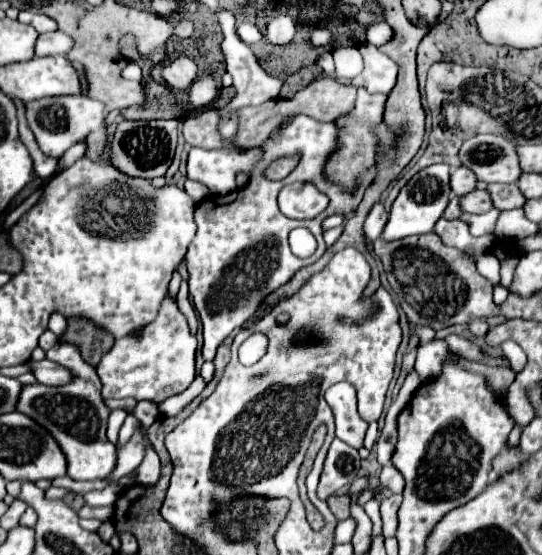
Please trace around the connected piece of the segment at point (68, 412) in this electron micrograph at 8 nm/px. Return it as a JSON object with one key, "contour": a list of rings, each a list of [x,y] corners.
{"contour":[[[60,341],[46,358],[72,371],[72,383],[64,387],[46,387],[46,385],[24,385],[20,391],[20,401],[16,403],[16,411],[32,417],[40,427],[48,429],[56,443],[60,445],[66,461],[68,461],[68,477],[72,479],[104,479],[112,473],[116,463],[116,447],[106,437],[106,421],[110,415],[104,397],[100,395],[100,379],[96,369],[88,365],[78,347],[74,343]]]}

